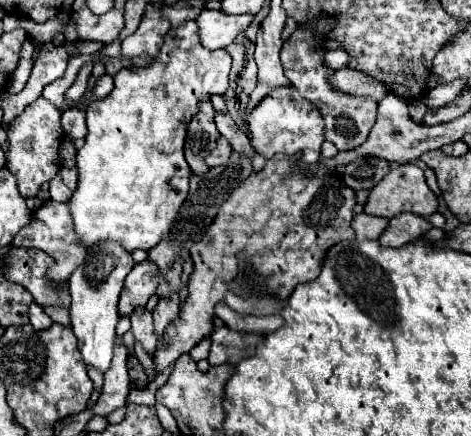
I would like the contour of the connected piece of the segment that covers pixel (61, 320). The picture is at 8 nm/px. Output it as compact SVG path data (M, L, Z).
M49 306L44 309L45 313L56 323L64 326L70 325L69 310L55 306Z

